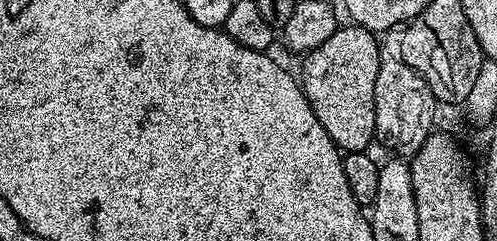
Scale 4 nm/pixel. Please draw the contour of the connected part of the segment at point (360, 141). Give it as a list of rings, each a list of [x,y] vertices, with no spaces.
[[[357,25],[339,26],[336,33],[332,33],[332,37],[328,37],[328,41],[324,41],[324,45],[320,45],[316,49],[312,49],[303,59],[302,75],[300,74],[300,82],[302,91],[308,97],[308,105],[312,105],[312,113],[316,113],[316,121],[320,121],[320,125],[324,125],[324,129],[328,133],[328,137],[332,137],[332,141],[343,152],[347,151],[366,151],[369,143],[376,139],[376,101],[374,94],[376,93],[376,73],[378,72],[378,53],[380,43],[377,43],[375,32],[365,31],[364,28]]]

